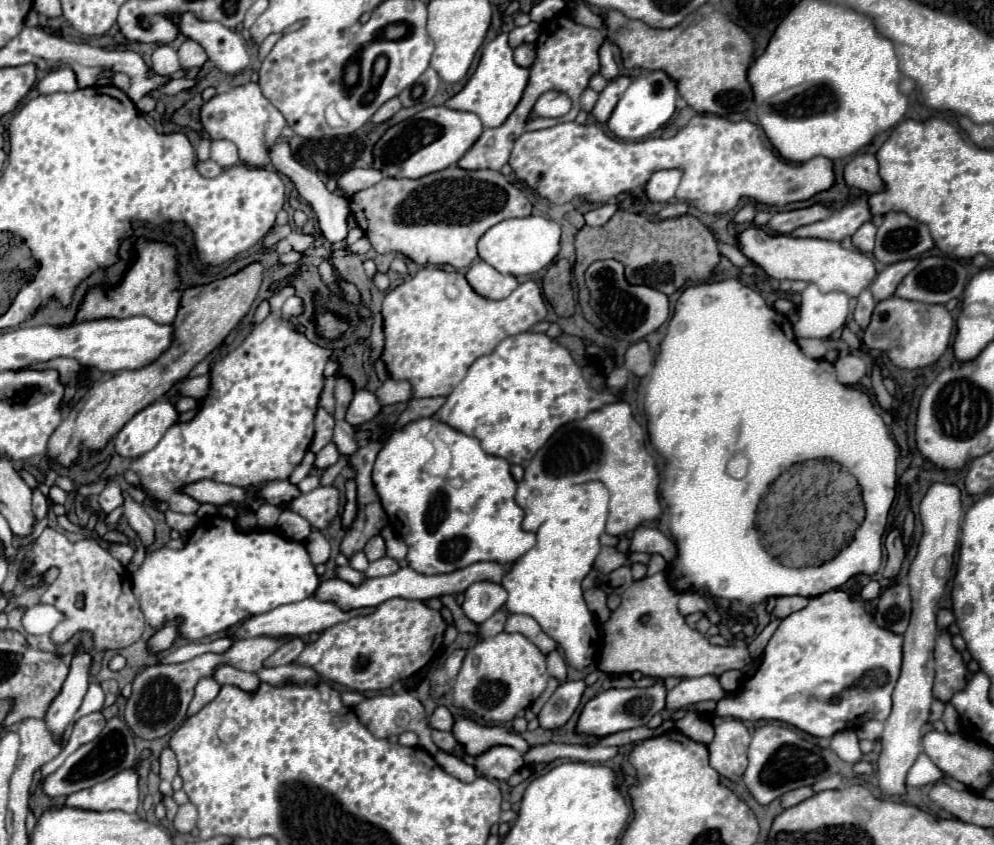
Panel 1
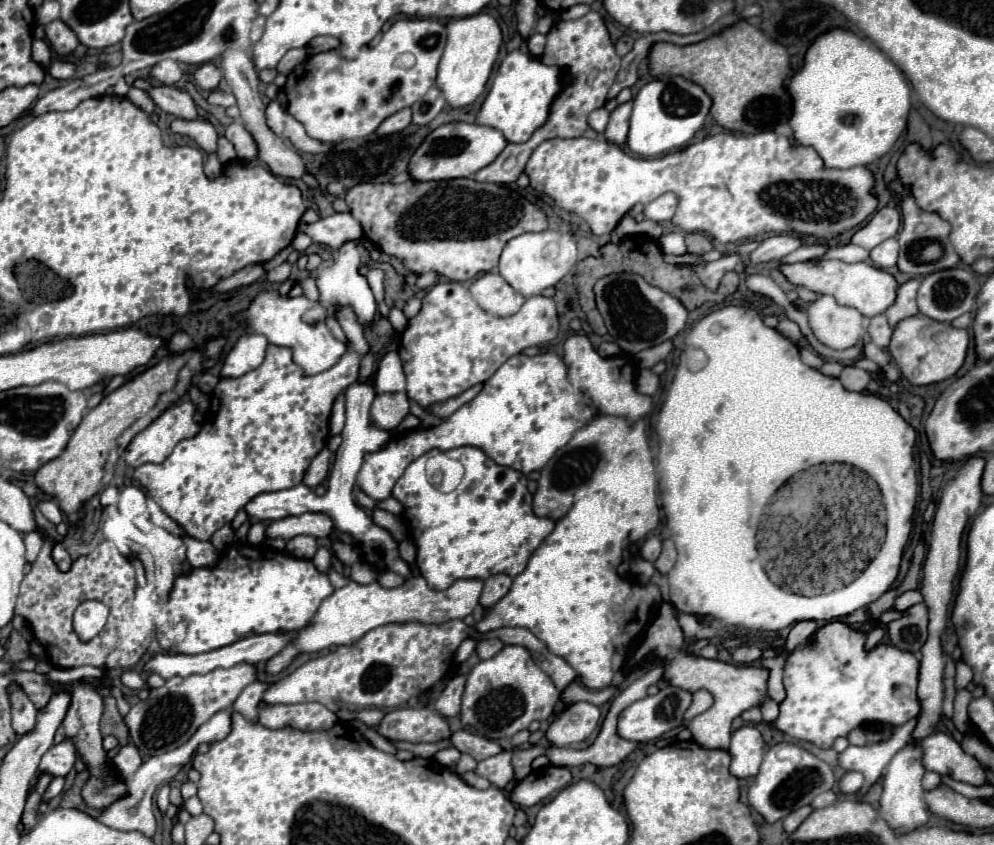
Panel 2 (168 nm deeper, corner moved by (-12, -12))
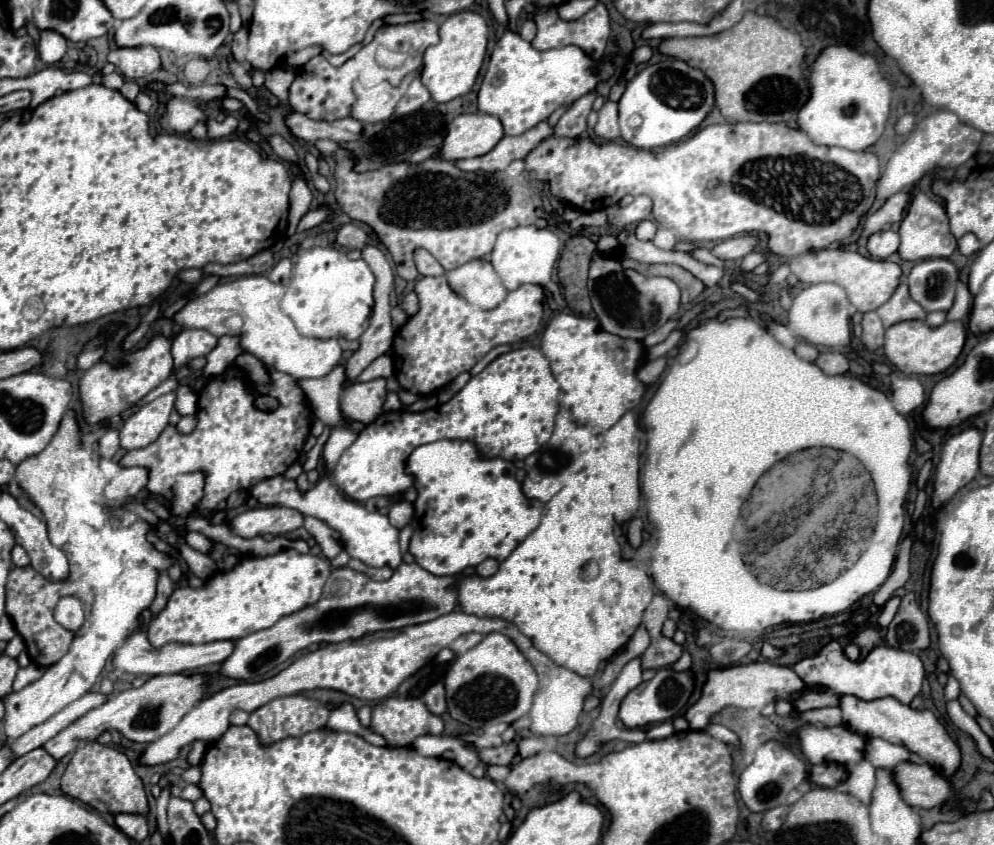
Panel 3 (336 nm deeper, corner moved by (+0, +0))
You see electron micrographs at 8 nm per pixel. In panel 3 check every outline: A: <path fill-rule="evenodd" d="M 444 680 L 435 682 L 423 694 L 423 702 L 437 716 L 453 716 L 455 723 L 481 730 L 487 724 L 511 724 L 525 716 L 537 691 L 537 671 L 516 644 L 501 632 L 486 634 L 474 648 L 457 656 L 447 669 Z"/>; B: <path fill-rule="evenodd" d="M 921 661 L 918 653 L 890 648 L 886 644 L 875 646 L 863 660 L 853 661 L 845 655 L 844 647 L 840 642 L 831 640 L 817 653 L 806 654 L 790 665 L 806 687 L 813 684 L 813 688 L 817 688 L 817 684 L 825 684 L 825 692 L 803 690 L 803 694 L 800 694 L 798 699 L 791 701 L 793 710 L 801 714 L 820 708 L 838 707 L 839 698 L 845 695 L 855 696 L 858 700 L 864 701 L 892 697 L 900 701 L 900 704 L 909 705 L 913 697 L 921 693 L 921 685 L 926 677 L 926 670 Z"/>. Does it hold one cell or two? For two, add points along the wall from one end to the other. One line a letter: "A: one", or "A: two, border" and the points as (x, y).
A: two, border (443, 680), (445, 710), (447, 713)
B: one

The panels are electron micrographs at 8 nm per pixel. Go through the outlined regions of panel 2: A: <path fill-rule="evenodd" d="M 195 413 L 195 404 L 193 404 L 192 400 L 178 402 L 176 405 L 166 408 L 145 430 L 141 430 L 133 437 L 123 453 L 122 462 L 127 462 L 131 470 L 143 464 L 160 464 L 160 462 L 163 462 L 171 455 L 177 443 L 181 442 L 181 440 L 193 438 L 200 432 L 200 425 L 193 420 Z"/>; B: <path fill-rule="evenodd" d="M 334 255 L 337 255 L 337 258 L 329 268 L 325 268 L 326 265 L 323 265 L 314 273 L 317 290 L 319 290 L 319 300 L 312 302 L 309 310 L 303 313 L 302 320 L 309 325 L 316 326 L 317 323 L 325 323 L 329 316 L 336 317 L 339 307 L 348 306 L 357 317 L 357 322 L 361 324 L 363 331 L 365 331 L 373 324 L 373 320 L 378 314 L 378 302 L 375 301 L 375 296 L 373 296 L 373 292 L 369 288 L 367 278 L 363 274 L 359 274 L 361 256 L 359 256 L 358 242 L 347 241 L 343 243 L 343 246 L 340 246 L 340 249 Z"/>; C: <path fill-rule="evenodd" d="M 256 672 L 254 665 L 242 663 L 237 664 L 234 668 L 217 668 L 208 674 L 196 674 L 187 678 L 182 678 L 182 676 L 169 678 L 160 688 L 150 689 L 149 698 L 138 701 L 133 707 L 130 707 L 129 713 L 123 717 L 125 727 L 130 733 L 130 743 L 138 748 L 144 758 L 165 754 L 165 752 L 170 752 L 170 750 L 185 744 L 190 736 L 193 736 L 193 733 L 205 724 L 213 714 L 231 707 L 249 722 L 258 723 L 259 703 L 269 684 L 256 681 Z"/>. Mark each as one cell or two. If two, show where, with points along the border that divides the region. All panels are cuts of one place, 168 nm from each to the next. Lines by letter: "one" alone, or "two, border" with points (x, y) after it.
A: one
B: one
C: two, border (256, 681), (252, 681), (238, 695), (232, 707)

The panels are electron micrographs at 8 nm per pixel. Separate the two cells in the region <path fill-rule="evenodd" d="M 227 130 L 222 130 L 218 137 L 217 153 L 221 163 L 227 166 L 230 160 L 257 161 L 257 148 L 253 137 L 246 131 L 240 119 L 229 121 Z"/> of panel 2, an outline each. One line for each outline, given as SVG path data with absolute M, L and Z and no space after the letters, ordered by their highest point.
M240 119L229 121L227 130L222 130L223 135L233 143L236 151L236 159L240 161L255 162L257 161L257 148L254 145L253 137L246 131L245 126Z
M223 133L219 134L217 153L221 163L227 166L230 160L236 159L236 151L233 143L230 142Z

